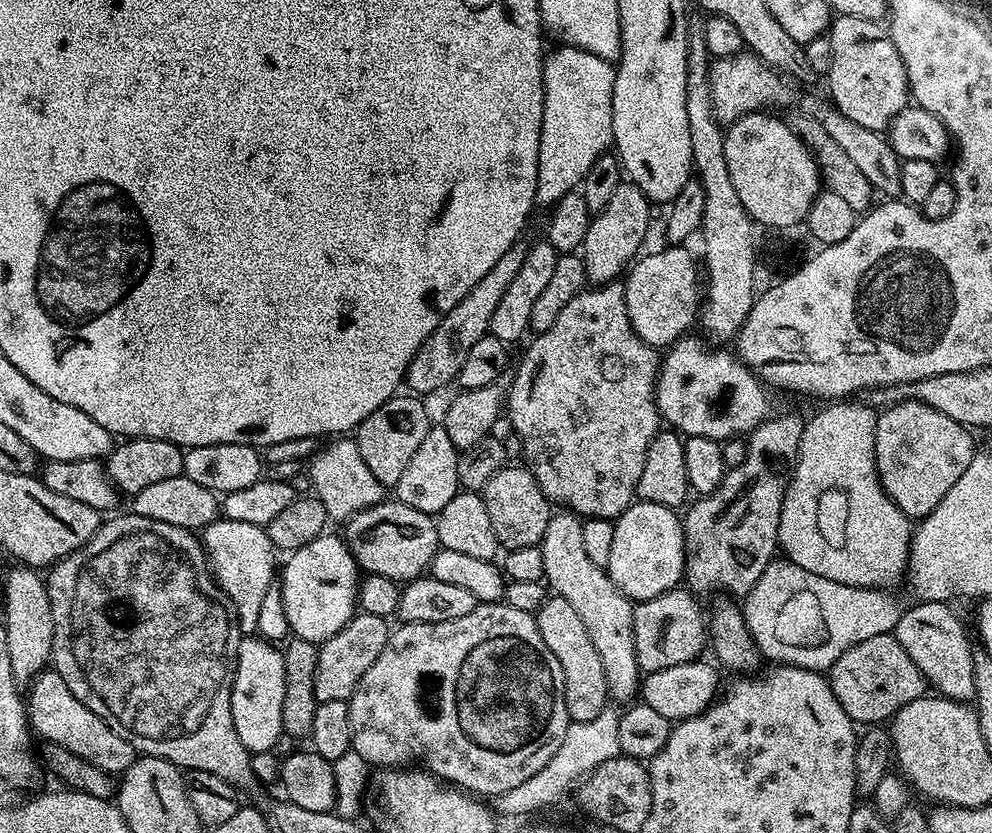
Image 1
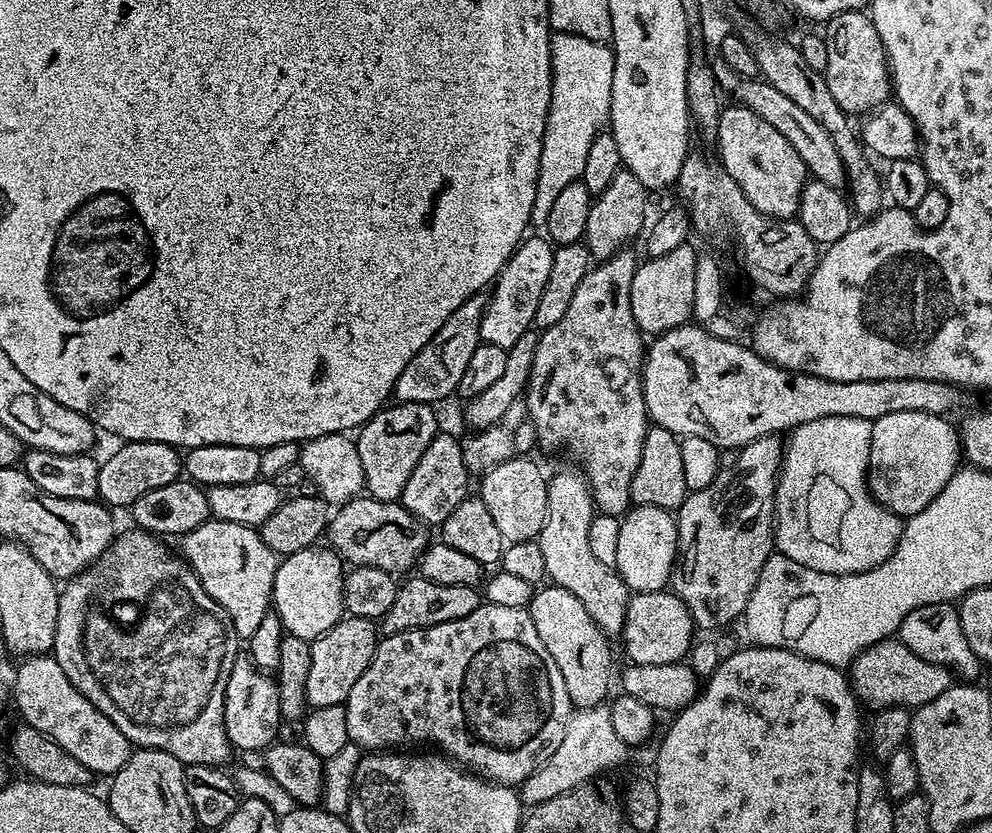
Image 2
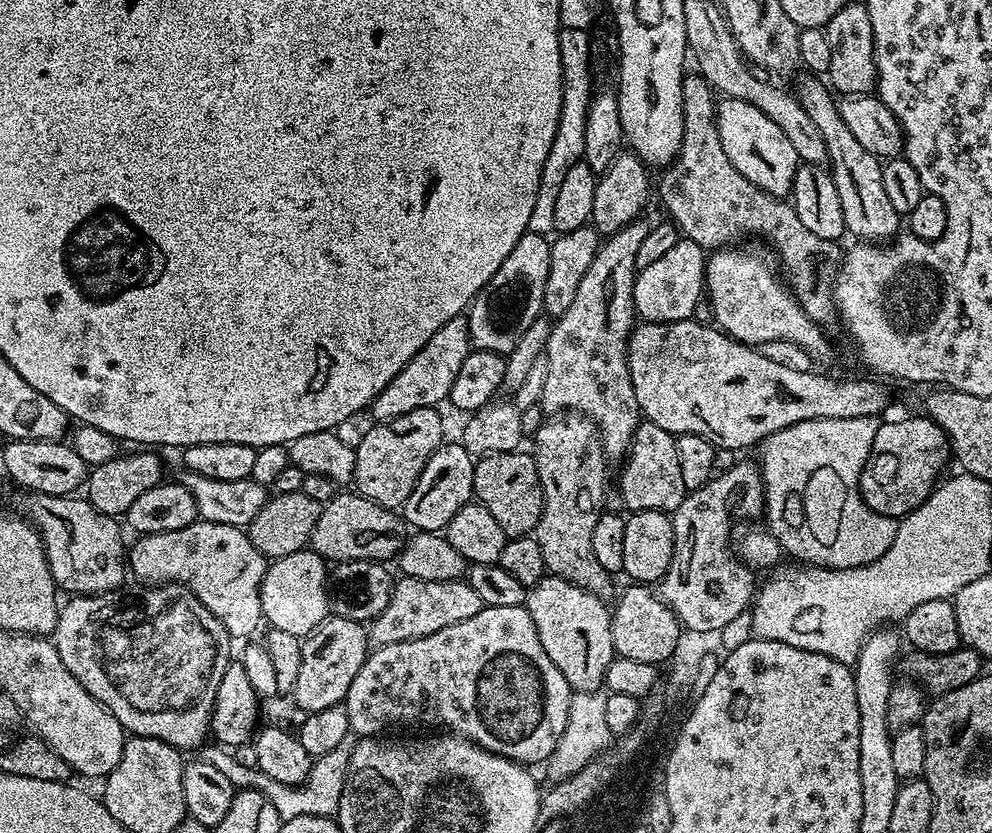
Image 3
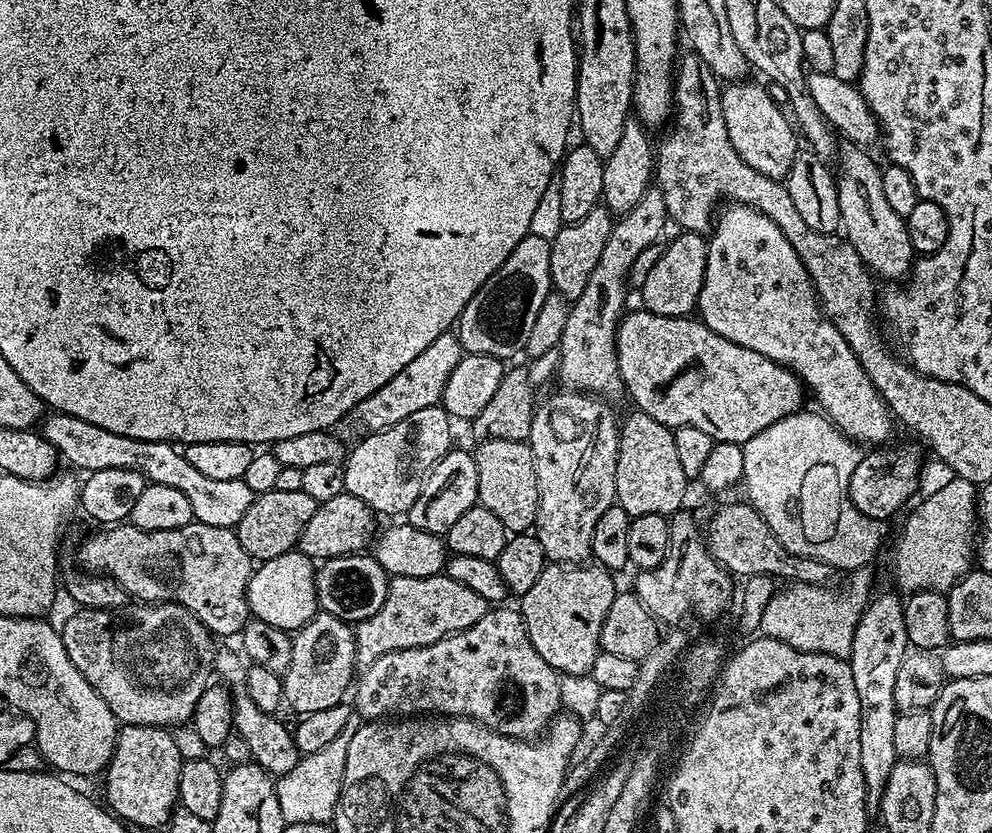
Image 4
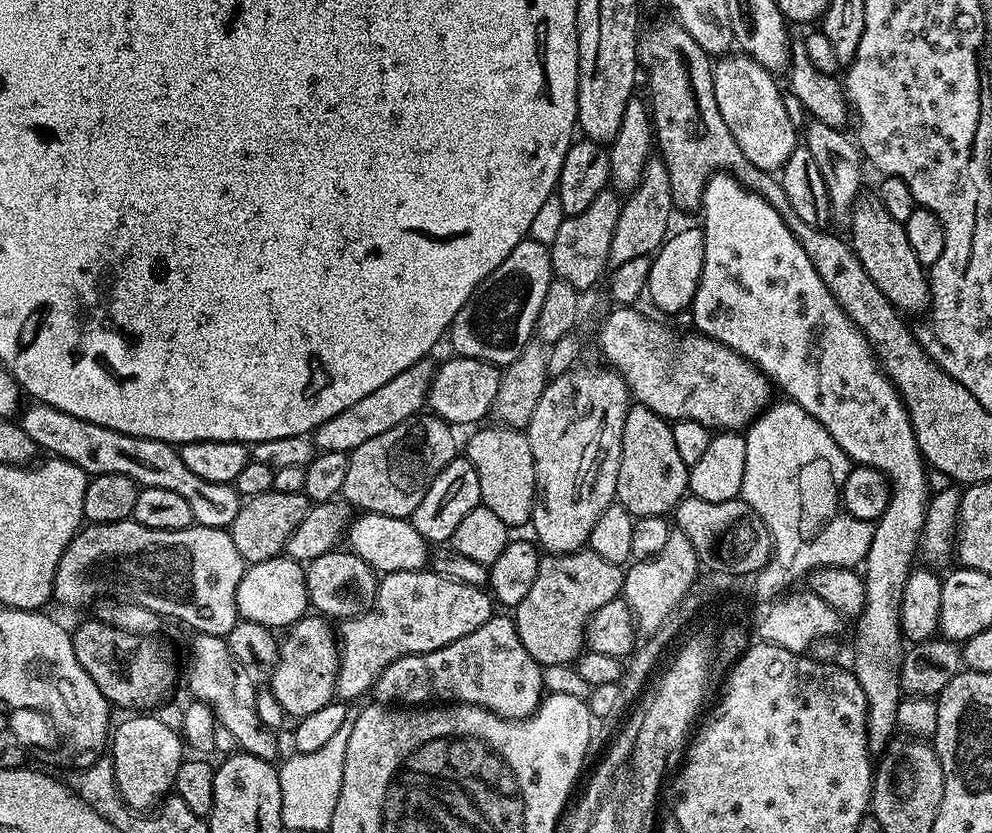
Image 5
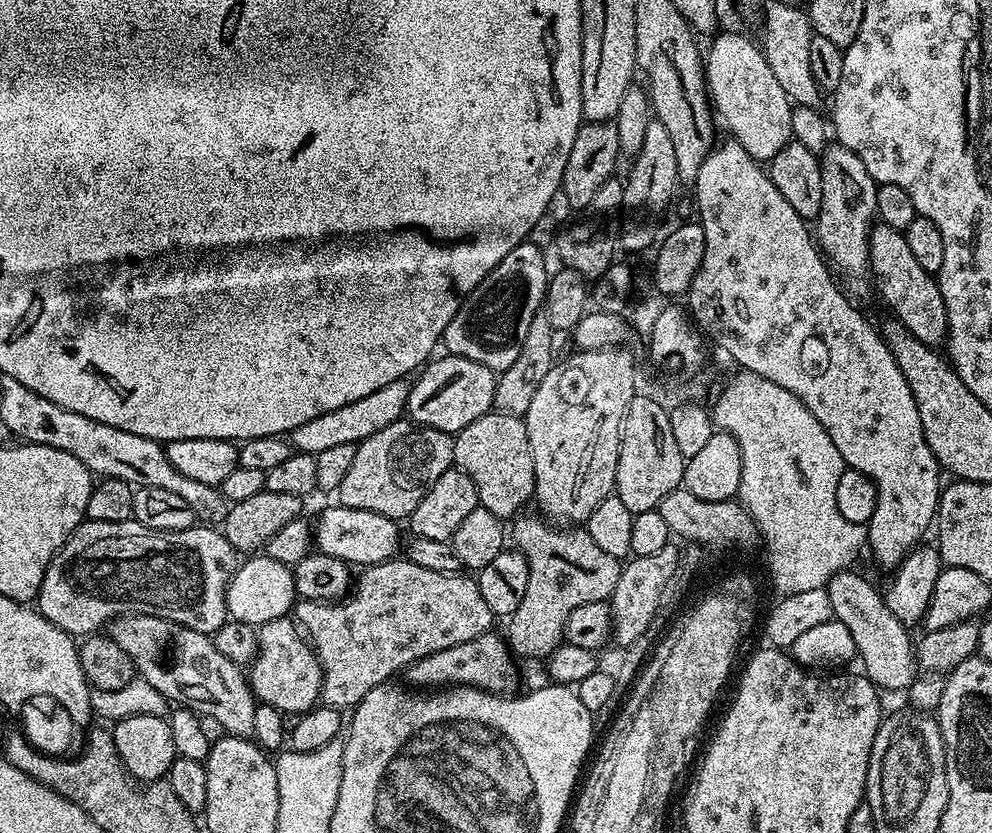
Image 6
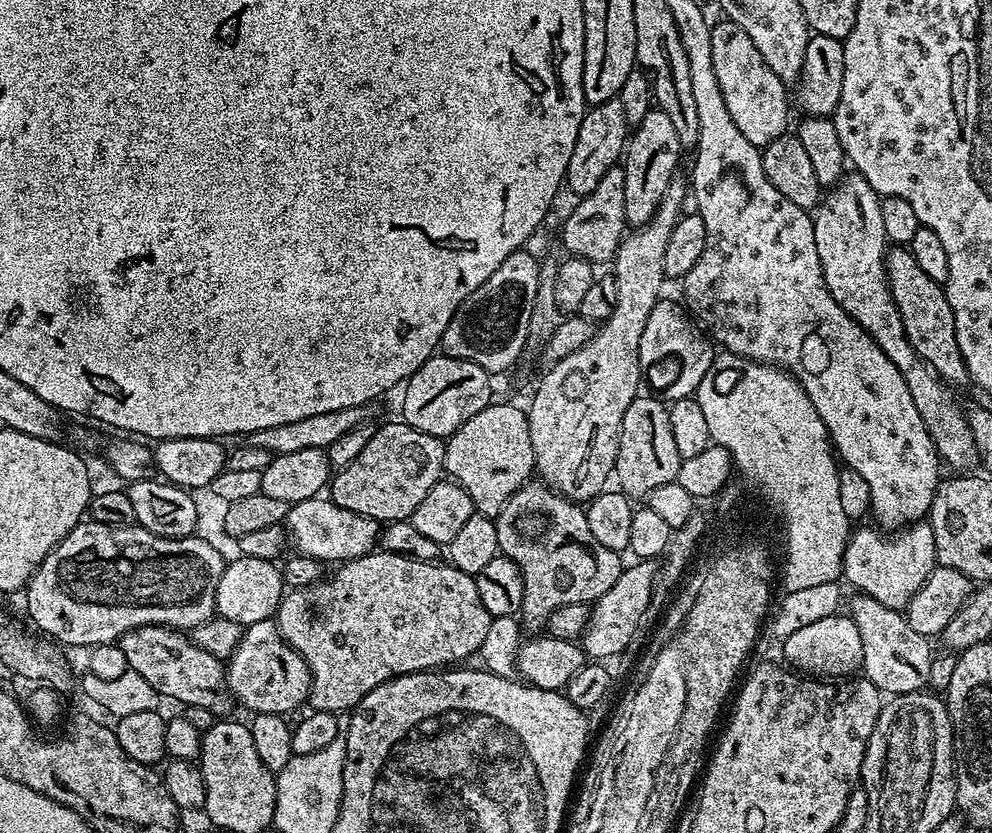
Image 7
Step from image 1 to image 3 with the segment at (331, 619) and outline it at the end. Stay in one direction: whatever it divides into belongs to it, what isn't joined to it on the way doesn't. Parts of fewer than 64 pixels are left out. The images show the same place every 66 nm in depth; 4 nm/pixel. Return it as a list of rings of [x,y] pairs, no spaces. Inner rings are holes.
[[[311,550],[271,561],[260,587],[260,601],[263,619],[271,627],[301,638],[308,636],[330,615],[330,572],[326,561]]]

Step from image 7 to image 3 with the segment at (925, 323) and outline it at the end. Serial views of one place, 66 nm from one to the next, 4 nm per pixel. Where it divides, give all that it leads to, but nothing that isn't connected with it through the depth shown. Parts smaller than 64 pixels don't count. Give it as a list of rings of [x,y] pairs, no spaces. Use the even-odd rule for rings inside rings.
[[[804,70],[800,73],[794,95],[800,101],[802,110],[806,110],[810,122],[818,126],[818,134],[822,134],[822,142],[828,155],[826,164],[831,171],[834,186],[838,186],[847,235],[856,236],[852,238],[860,242],[891,241],[901,231],[902,216],[894,210],[894,205],[882,186],[884,165],[881,157],[870,154],[870,150],[863,148],[858,138],[854,138],[854,133],[846,127],[846,122],[842,122],[840,105],[833,89],[815,72]]]

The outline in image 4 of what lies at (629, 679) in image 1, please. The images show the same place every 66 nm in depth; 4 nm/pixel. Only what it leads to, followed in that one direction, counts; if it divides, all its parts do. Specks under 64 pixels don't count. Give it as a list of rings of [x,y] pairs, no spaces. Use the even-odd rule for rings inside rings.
[[[559,390],[544,405],[537,407],[532,414],[532,425],[527,443],[532,445],[532,461],[534,470],[538,478],[538,514],[534,525],[534,534],[538,542],[542,542],[542,550],[545,557],[551,563],[563,564],[565,566],[577,566],[585,559],[586,561],[592,555],[592,539],[594,538],[594,526],[598,526],[598,518],[606,514],[606,510],[611,504],[616,503],[616,459],[618,458],[618,446],[620,445],[620,424],[618,416],[612,413],[612,408],[599,396],[593,396],[586,392],[577,392],[575,390]]]

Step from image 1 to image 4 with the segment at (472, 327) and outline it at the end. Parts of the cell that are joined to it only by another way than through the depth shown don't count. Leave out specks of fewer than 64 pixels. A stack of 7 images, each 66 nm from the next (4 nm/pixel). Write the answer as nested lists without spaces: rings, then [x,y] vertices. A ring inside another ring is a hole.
[[[455,331],[443,332],[441,336],[434,338],[434,342],[430,342],[430,346],[426,346],[426,350],[422,350],[422,354],[418,354],[418,358],[414,358],[414,362],[410,362],[410,366],[406,366],[406,370],[398,370],[398,374],[394,374],[394,378],[390,378],[390,382],[386,382],[382,390],[374,390],[370,398],[362,398],[362,402],[352,408],[350,420],[361,424],[368,432],[381,432],[394,426],[394,422],[402,422],[402,418],[410,418],[410,414],[417,410],[439,405],[444,399],[446,382],[450,382],[454,366],[458,366],[464,355],[465,350]]]

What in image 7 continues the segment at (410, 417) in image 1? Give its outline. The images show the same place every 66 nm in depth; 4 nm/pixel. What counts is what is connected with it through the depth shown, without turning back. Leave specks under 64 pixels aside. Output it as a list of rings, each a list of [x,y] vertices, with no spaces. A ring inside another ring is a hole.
[[[384,424],[373,431],[370,442],[366,442],[366,450],[350,462],[350,466],[339,469],[330,480],[330,498],[342,510],[354,510],[354,514],[369,516],[377,522],[389,520],[406,520],[412,512],[430,494],[430,490],[442,478],[444,472],[444,440],[439,436],[431,436],[422,430],[414,430],[408,424]]]

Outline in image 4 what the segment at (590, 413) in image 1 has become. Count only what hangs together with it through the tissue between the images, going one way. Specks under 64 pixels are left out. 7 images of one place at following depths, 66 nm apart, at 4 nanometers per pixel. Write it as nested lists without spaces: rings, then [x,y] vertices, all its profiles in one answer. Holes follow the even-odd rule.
[[[649,187],[648,192],[634,206],[634,210],[623,213],[613,223],[610,238],[606,238],[606,247],[586,290],[577,300],[571,301],[566,318],[566,330],[558,345],[560,352],[560,380],[565,389],[586,392],[593,396],[608,398],[611,392],[621,391],[622,381],[618,370],[616,353],[616,327],[625,315],[624,288],[629,287],[628,271],[634,266],[634,258],[642,254],[650,245],[657,243],[664,232],[668,220],[666,202],[662,202],[659,188]]]

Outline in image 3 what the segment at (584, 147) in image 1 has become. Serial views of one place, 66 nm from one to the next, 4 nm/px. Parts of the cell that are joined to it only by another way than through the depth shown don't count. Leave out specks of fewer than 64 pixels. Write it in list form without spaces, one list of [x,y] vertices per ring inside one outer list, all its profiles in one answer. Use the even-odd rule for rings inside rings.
[[[564,28],[559,34],[559,50],[562,53],[563,68],[563,104],[562,114],[559,115],[559,126],[555,132],[554,143],[550,153],[546,156],[546,163],[542,168],[542,178],[535,198],[533,213],[527,223],[529,232],[549,235],[554,230],[554,209],[558,200],[559,187],[566,178],[566,170],[570,165],[581,161],[585,146],[585,118],[588,113],[589,102],[594,95],[592,88],[592,46],[589,31],[583,28]]]

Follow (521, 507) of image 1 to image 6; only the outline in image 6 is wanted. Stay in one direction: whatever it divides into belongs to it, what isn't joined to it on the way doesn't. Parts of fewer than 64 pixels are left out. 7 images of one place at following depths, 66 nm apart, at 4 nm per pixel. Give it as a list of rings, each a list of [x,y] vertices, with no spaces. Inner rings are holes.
[[[493,410],[482,418],[474,418],[470,426],[455,433],[452,458],[455,467],[470,474],[480,499],[479,507],[490,510],[490,514],[499,520],[511,521],[523,509],[520,507],[536,495],[534,458],[530,454],[530,438],[521,417]]]

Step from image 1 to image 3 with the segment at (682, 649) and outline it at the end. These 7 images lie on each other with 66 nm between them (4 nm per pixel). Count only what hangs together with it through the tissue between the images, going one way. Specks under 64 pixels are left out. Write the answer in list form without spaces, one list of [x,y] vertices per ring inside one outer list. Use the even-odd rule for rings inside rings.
[[[635,582],[616,600],[612,613],[612,641],[616,656],[634,658],[634,662],[646,662],[657,666],[668,662],[678,645],[682,631],[680,619],[674,610],[660,599],[651,587]]]

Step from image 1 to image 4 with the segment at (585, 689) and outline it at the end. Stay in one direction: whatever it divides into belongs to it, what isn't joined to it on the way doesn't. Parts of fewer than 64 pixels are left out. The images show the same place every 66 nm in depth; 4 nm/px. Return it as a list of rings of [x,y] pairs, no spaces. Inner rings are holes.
[[[592,566],[588,572],[588,600],[532,600],[519,601],[518,611],[528,628],[528,637],[558,674],[582,675],[591,673],[594,660],[600,656],[600,627],[614,602],[618,585],[612,581],[613,573],[607,568]]]

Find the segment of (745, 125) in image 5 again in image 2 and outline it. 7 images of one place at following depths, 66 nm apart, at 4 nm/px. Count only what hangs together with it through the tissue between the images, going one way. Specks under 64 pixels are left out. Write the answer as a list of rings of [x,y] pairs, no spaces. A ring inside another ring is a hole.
[[[725,107],[720,114],[718,134],[714,144],[720,151],[718,163],[746,194],[748,201],[762,214],[773,216],[775,220],[790,220],[799,213],[800,195],[810,177],[808,167],[798,158],[798,150],[770,122],[762,122],[751,108]]]

